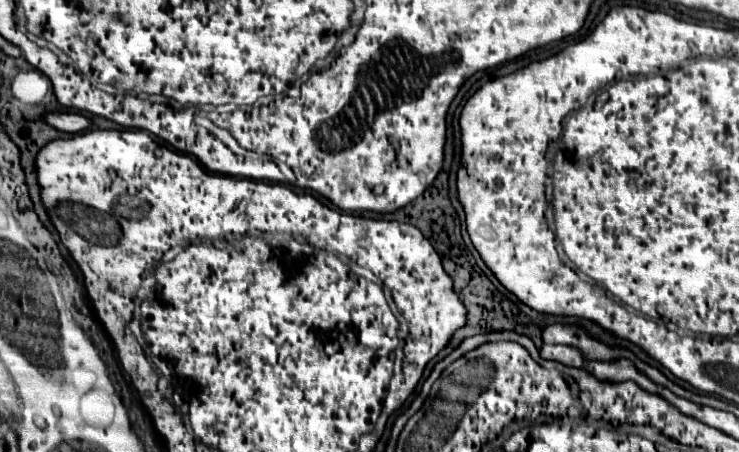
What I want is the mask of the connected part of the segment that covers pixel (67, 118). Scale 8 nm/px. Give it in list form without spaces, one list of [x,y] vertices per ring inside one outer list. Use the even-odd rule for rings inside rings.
[[[50,112],[46,114],[44,118],[50,126],[58,128],[58,130],[64,130],[64,132],[82,132],[86,128],[92,126],[92,120],[82,116],[82,114],[76,114],[76,112]]]

